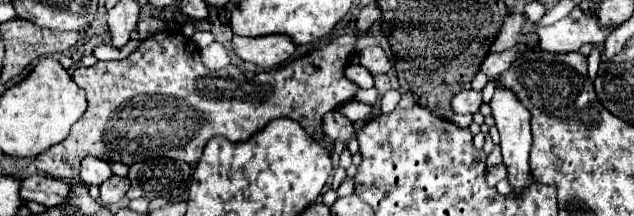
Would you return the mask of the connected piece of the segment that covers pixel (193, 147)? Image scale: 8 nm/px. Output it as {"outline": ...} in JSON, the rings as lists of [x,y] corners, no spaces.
{"outline":[[[168,29],[154,33],[122,61],[98,61],[92,67],[78,67],[72,71],[72,79],[76,81],[76,85],[86,91],[88,109],[74,123],[70,135],[64,141],[50,147],[50,151],[38,155],[36,167],[42,173],[58,179],[76,179],[80,159],[86,155],[98,155],[104,161],[122,161],[126,165],[140,161],[140,157],[166,157],[194,165],[200,159],[208,139],[220,135],[230,139],[232,143],[240,143],[262,131],[270,121],[282,117],[298,121],[306,129],[306,133],[312,135],[318,143],[322,143],[322,147],[332,155],[334,145],[330,145],[330,141],[326,141],[324,137],[322,119],[326,113],[352,101],[358,93],[358,87],[344,77],[348,59],[354,55],[354,43],[356,35],[342,35],[326,47],[292,61],[282,69],[258,73],[248,79],[240,69],[232,65],[220,71],[210,71],[200,59],[200,47],[192,39],[184,37],[182,31]]]}

